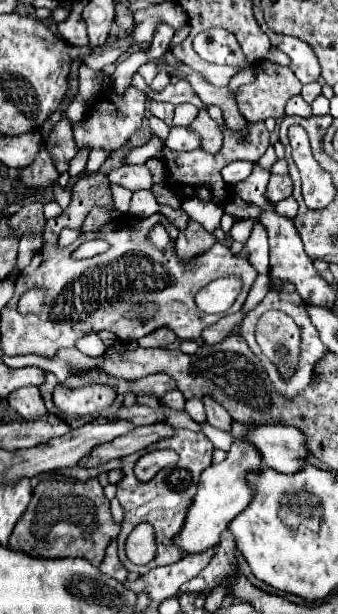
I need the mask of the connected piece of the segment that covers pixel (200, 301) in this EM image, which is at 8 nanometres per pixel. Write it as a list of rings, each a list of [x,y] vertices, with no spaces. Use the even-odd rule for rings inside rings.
[[[220,277],[212,283],[208,283],[198,295],[196,295],[196,305],[204,311],[204,313],[226,313],[230,309],[230,303],[236,301],[236,297],[240,295],[242,287],[240,287],[240,279],[238,277]]]

